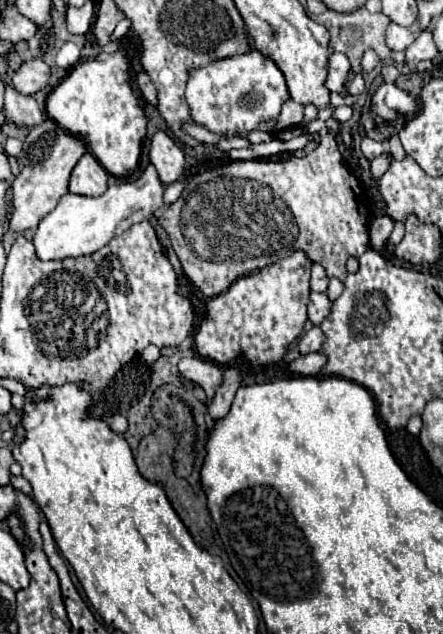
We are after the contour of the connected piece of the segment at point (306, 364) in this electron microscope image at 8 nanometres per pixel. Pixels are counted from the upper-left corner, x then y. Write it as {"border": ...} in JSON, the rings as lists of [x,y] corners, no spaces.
{"border":[[[308,353],[306,357],[300,357],[288,365],[288,373],[302,375],[302,377],[314,377],[320,373],[322,365],[326,363],[326,357],[322,353]]]}

